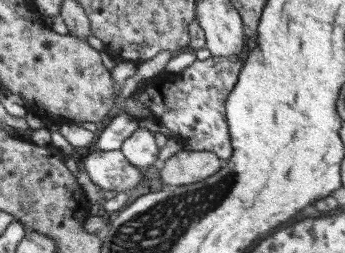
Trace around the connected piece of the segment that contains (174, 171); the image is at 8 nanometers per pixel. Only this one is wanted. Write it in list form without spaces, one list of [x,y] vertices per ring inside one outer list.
[[[182,150],[171,156],[160,170],[162,183],[182,186],[202,182],[222,168],[219,157],[209,151]]]

